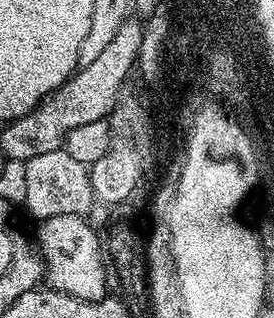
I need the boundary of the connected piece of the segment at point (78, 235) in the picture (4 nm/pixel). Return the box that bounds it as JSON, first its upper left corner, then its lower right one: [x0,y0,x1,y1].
[35,215,107,299]

